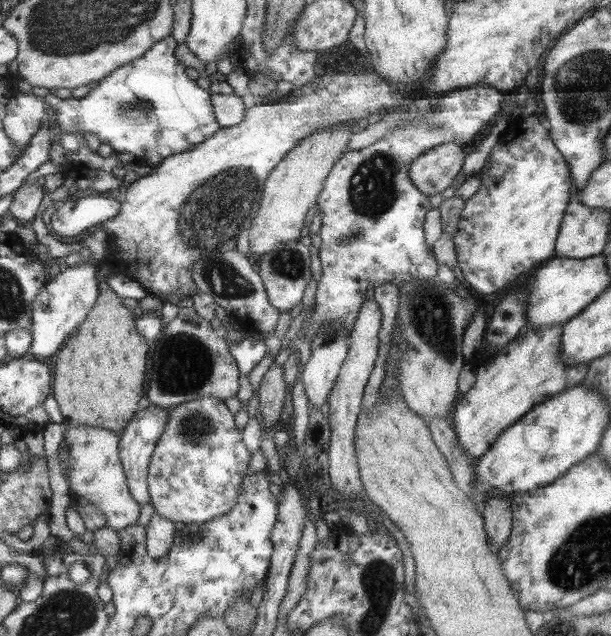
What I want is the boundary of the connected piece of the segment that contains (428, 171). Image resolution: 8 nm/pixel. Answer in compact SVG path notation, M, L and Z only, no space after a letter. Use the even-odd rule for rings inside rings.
M457 143L439 144L412 160L410 179L426 196L440 194L454 182L464 156Z

